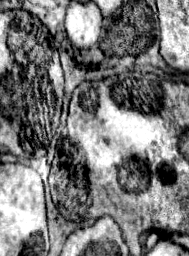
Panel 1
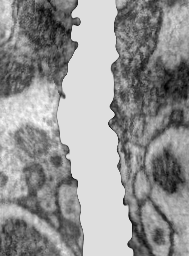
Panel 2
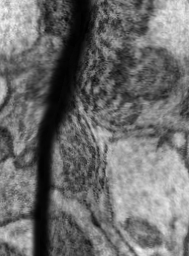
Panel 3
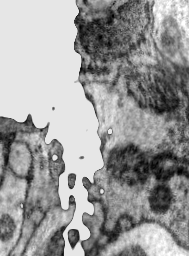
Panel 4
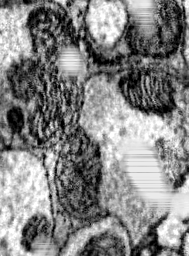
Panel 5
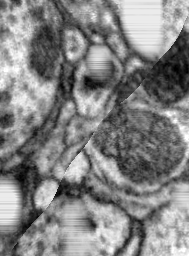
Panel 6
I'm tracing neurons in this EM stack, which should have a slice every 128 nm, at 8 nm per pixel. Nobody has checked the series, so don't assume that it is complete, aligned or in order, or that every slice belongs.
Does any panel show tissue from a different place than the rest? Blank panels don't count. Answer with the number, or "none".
6

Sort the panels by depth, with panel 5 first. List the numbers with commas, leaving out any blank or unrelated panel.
5, 1, 3, 4, 2

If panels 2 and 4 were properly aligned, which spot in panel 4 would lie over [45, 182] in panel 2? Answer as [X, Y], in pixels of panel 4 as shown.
[117, 203]

